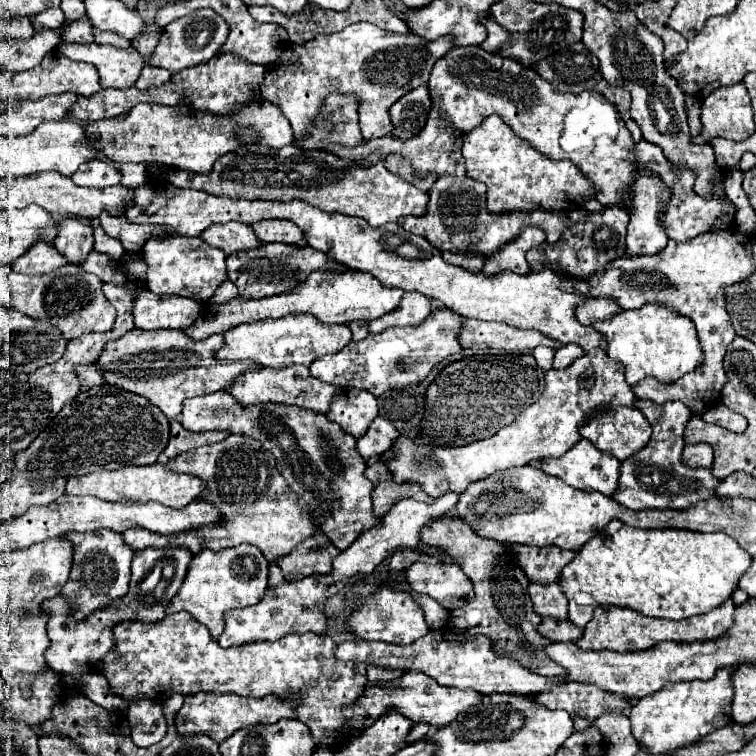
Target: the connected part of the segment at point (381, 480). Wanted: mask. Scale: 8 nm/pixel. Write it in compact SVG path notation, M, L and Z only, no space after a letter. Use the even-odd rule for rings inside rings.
M382 462L380 464L370 464L366 468L364 476L370 482L376 482L376 486L372 490L372 506L374 506L376 518L382 518L392 508L392 504L396 504L402 498L416 498L418 502L434 502L416 484L396 484L392 480L392 474L388 472L388 468Z

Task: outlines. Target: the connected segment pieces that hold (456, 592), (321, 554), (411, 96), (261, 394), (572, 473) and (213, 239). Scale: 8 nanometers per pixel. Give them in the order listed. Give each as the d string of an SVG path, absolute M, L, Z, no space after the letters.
M414 562L404 570L404 578L418 594L426 594L442 608L454 610L474 598L474 584L458 564Z
M312 534L312 538L306 538L304 542L300 542L300 546L296 546L296 550L292 550L292 554L286 554L284 558L278 558L278 566L284 572L286 580L302 580L304 576L310 574L328 574L332 568L332 560L336 558L336 554L340 550L336 550L336 546L328 540L328 546L324 546L326 550L312 550L312 546L320 546L320 542L324 542L324 534Z
M418 86L404 94L394 106L390 108L390 118L394 122L394 136L398 138L412 138L416 136L428 118L430 112L430 94L426 86Z
M286 366L286 368L256 368L256 370L246 370L236 378L236 384L224 388L228 394L240 402L240 406L252 406L252 404L266 404L266 402L276 402L276 404L292 404L300 408L308 408L314 412L326 412L330 408L330 402L334 398L336 388L332 384L326 384L322 380L316 380L310 374L306 366Z
M582 438L566 454L562 454L558 458L544 458L542 460L542 472L564 480L572 488L578 488L578 490L584 490L584 492L602 492L604 496L610 496L618 486L620 462L614 456L600 452L596 446L592 446L592 442Z
M242 222L214 224L208 230L204 230L204 234L200 234L200 238L204 242L208 242L210 246L224 250L226 256L238 254L244 250L252 250L252 248L258 248L262 244L254 236L252 228L248 224L242 224Z

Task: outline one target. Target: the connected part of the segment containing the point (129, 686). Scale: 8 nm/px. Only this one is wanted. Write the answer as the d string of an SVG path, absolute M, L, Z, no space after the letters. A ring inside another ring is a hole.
M176 612L166 616L160 622L146 624L146 622L118 622L112 628L114 634L114 648L104 656L100 672L106 676L110 690L124 698L128 704L134 700L152 700L164 704L166 698L172 694L196 694L196 692L214 692L214 694L238 694L238 696L252 696L264 698L268 694L284 696L284 694L298 694L298 720L304 722L312 738L318 746L328 746L330 750L340 748L340 732L338 728L346 722L344 720L344 706L354 704L366 686L366 666L362 662L342 662L336 660L334 650L336 642L326 634L288 634L276 642L250 642L244 646L222 648L208 632L206 626L196 622L188 612Z

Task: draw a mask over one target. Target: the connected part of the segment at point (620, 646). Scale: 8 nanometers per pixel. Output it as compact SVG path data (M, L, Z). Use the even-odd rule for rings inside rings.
M732 600L722 602L716 606L716 610L710 610L708 614L700 614L696 618L686 620L668 620L668 618L652 618L644 616L630 608L620 606L598 606L592 620L584 626L582 638L578 638L574 644L582 650L614 650L614 652L634 652L634 650L648 650L656 642L662 640L674 640L674 642L694 642L694 640L716 640L726 634L726 630L732 626L732 614L734 604Z

